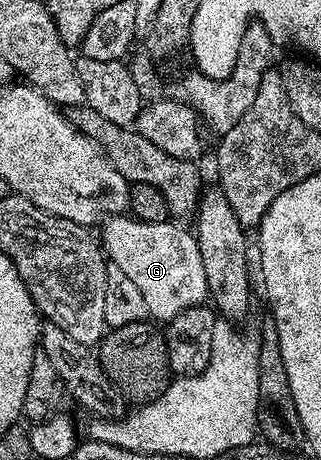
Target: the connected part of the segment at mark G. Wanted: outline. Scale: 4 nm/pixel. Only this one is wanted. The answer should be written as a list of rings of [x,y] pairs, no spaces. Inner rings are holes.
[[[127,214],[109,216],[101,224],[100,246],[109,262],[120,265],[136,289],[144,293],[151,320],[169,321],[190,307],[205,304],[208,299],[204,261],[200,261],[200,245],[193,230],[181,231],[177,222],[145,223]]]

